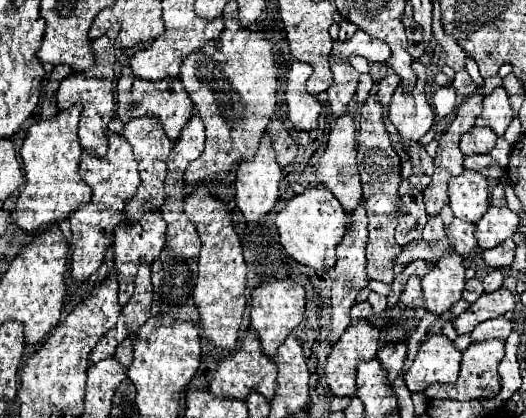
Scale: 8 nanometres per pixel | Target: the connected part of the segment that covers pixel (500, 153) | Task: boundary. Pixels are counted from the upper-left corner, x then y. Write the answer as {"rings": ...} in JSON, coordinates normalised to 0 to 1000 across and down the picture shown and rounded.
{"rings":[[[951,328],[951,333],[943,337],[943,352],[932,361],[932,371],[947,385],[947,395],[954,395],[954,409],[962,409],[966,371],[970,371],[970,342],[966,342],[958,328]]]}

